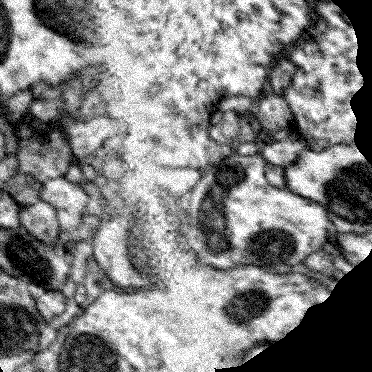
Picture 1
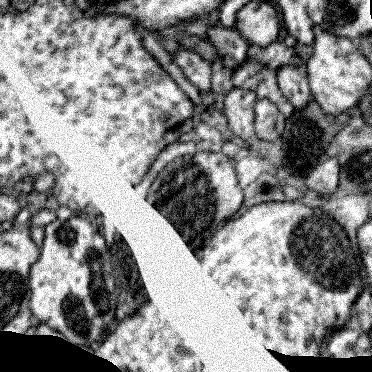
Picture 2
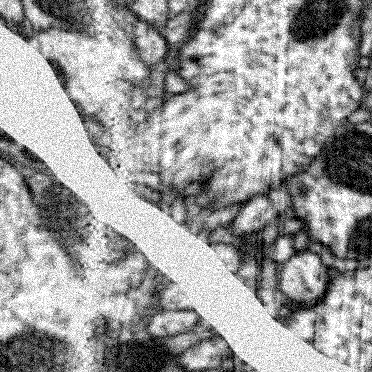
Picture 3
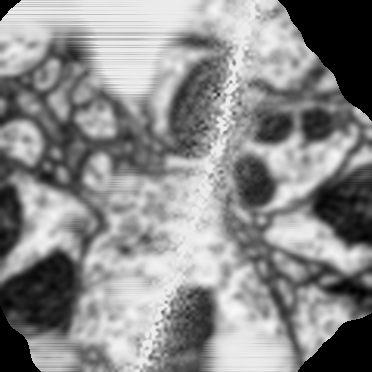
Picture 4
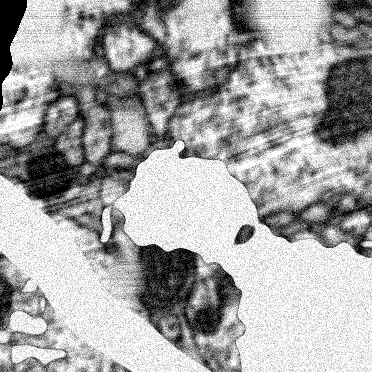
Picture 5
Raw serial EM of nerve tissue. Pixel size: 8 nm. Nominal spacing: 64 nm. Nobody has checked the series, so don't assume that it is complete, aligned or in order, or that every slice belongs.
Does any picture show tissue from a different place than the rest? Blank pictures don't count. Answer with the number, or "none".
none

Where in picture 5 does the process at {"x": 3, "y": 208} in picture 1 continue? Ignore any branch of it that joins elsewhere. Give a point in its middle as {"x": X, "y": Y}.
{"x": 61, "y": 115}

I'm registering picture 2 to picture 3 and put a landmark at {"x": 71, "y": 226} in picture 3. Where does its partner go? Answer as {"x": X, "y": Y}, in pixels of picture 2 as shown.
{"x": 198, "y": 232}

